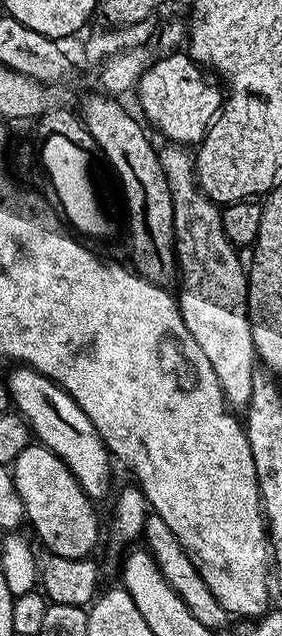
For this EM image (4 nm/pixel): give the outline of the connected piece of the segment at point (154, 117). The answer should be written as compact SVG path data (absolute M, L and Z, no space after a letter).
M167 53L164 59L159 59L156 63L154 60L139 76L139 107L143 110L142 118L148 124L151 122L167 138L164 140L168 144L198 145L203 142L211 123L223 106L225 95L218 86L215 88L206 79L208 76L204 68L200 67L190 54L175 54L179 53Z

